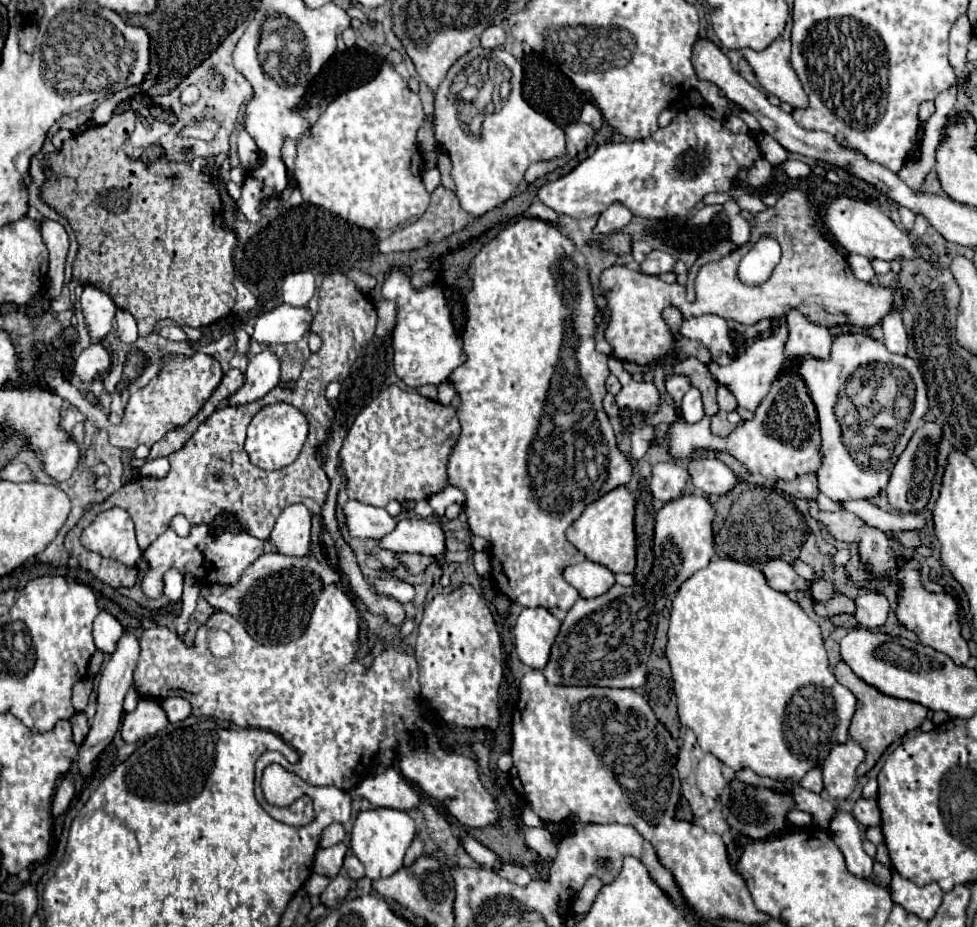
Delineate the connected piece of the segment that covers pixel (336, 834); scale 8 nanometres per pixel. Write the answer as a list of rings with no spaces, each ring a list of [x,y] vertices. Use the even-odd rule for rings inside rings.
[[[330,824],[330,826],[328,826],[328,828],[324,828],[324,832],[322,832],[320,846],[322,846],[322,848],[334,846],[334,844],[342,842],[342,840],[344,840],[344,836],[346,836],[346,832],[344,832],[342,824]]]

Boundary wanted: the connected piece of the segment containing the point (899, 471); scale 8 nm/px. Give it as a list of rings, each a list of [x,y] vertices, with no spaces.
[[[934,420],[924,422],[922,426],[918,426],[918,430],[910,438],[906,450],[900,454],[900,458],[892,470],[890,482],[886,486],[890,504],[894,508],[898,508],[900,512],[920,512],[928,504],[930,492],[932,492],[932,482],[936,476],[936,458],[938,458],[940,442],[942,442],[942,428]]]

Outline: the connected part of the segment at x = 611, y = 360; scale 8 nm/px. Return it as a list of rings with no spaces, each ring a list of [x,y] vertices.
[[[608,356],[608,368],[610,372],[620,378],[624,384],[620,394],[616,396],[618,408],[629,407],[637,411],[637,414],[652,414],[658,410],[660,394],[652,382],[634,382],[632,376],[622,368],[622,362],[614,356]]]

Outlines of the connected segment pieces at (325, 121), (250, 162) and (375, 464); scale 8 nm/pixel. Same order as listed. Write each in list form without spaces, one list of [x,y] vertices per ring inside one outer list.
[[[384,62],[380,74],[372,82],[348,90],[330,102],[318,122],[312,126],[310,138],[298,140],[294,176],[304,202],[316,204],[368,230],[392,230],[398,224],[404,224],[408,218],[420,216],[428,208],[428,194],[420,178],[422,156],[416,144],[416,134],[422,120],[424,112],[418,94],[410,92],[400,74],[396,74],[396,70]]]
[[[240,132],[238,134],[238,156],[240,156],[240,164],[250,170],[258,164],[258,148],[254,144],[254,140],[246,134],[246,132]]]
[[[396,384],[388,386],[374,398],[354,420],[352,428],[342,446],[342,470],[346,474],[348,496],[360,500],[364,504],[372,504],[376,508],[384,508],[390,500],[406,502],[406,500],[424,500],[432,494],[448,488],[448,456],[460,436],[460,424],[452,406],[442,406],[440,402],[432,402],[418,392],[404,392]]]

